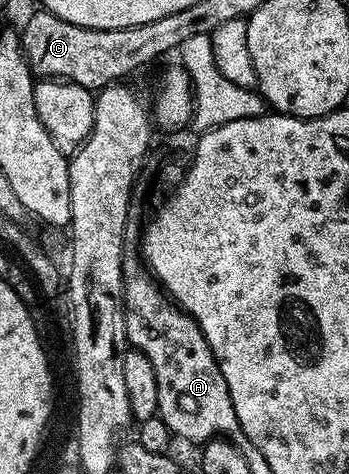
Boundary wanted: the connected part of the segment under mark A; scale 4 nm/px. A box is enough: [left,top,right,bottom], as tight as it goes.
[125,258,241,446]

